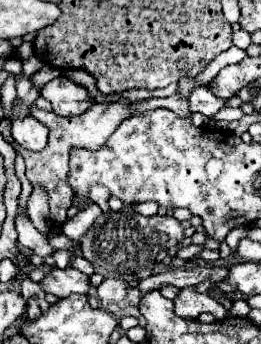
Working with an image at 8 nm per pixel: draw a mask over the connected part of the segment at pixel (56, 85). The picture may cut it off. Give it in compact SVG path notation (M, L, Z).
M54 78L42 88L42 96L52 104L52 110L60 116L78 116L84 114L94 98L88 88L72 82L70 78Z

